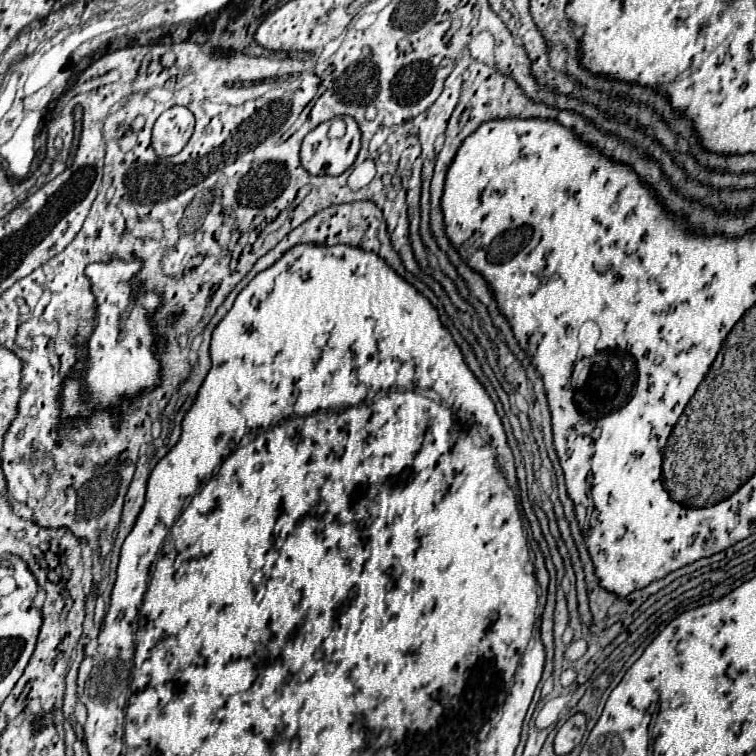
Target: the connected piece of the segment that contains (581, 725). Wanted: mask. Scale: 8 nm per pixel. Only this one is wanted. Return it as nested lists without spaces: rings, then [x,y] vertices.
[[[577,712],[557,730],[555,754],[569,754],[583,740],[583,734],[585,734],[585,714]]]

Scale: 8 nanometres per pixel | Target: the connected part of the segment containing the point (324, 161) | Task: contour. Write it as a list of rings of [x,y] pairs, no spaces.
[[[343,116],[347,132],[343,138],[327,138],[329,122],[319,124],[311,130],[301,144],[301,164],[309,174],[331,174],[339,176],[357,158],[361,146],[361,132],[351,116]]]

